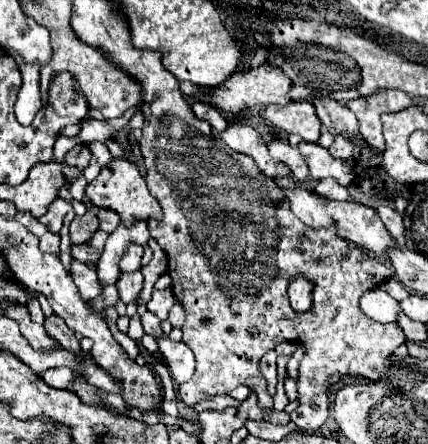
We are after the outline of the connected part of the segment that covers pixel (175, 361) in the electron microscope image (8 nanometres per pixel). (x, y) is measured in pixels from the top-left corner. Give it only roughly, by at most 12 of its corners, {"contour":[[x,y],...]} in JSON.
{"contour":[[168,336],[158,340],[158,350],[168,362],[176,384],[194,374],[194,354]]}

